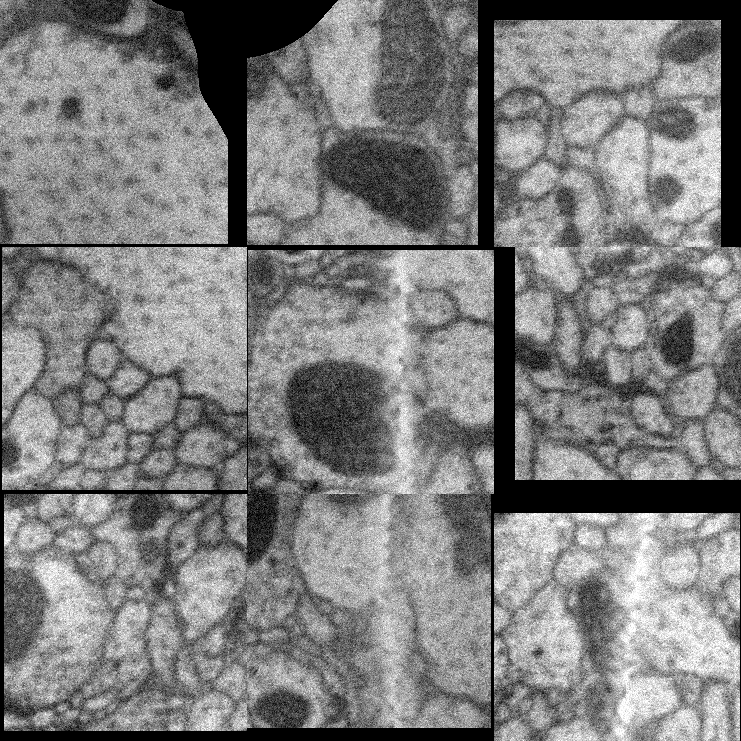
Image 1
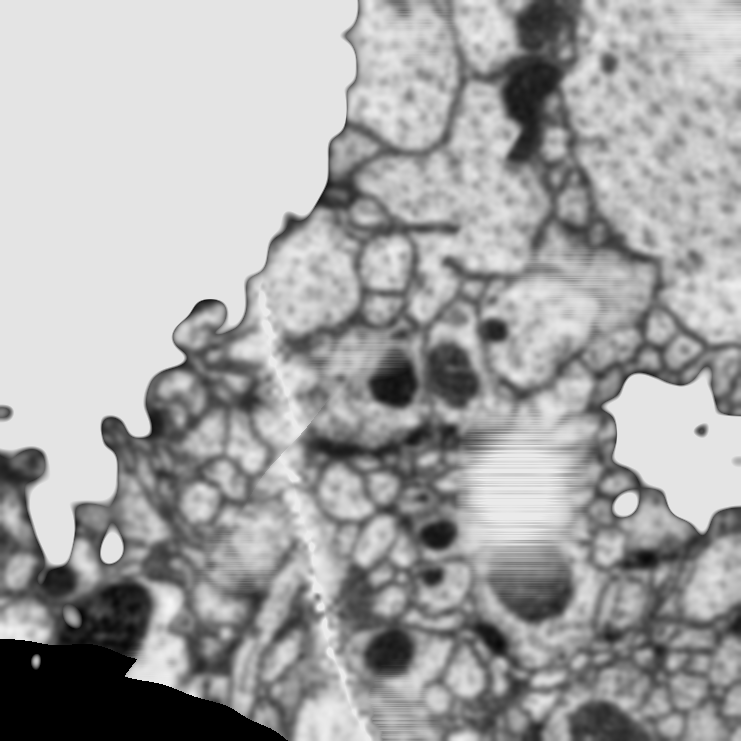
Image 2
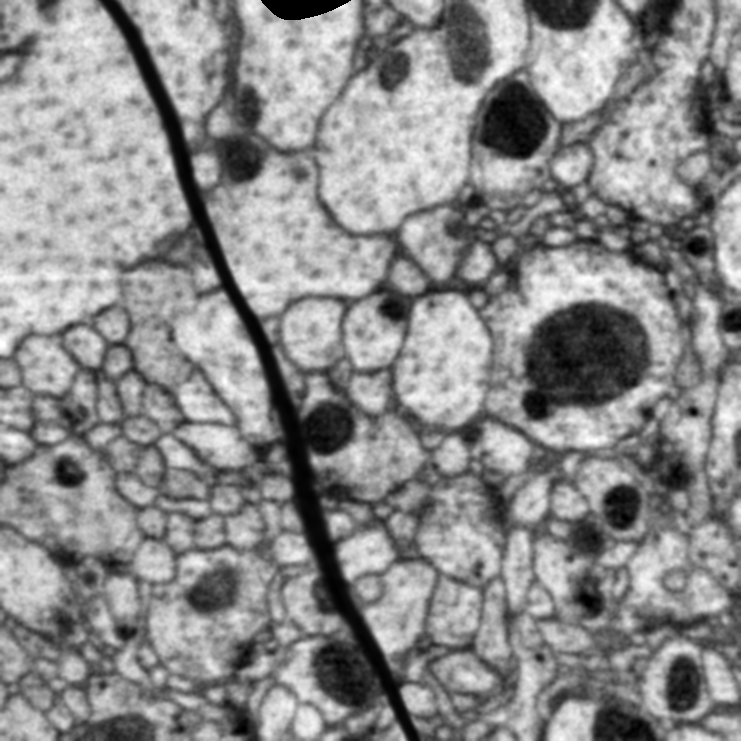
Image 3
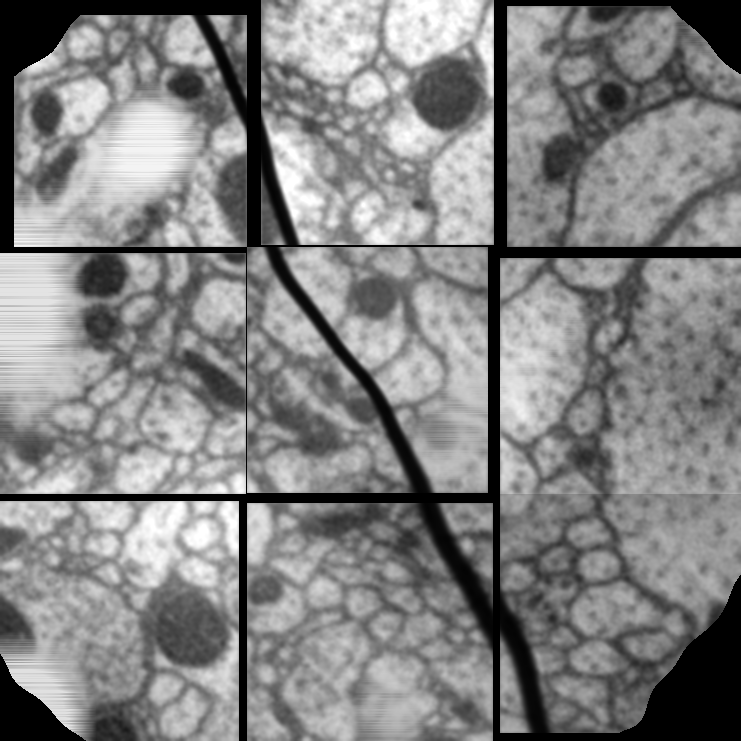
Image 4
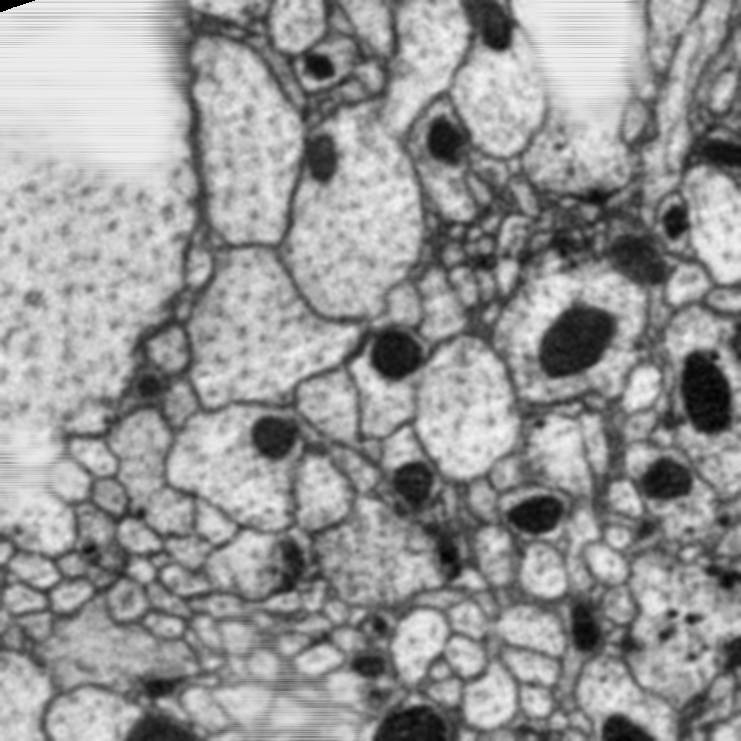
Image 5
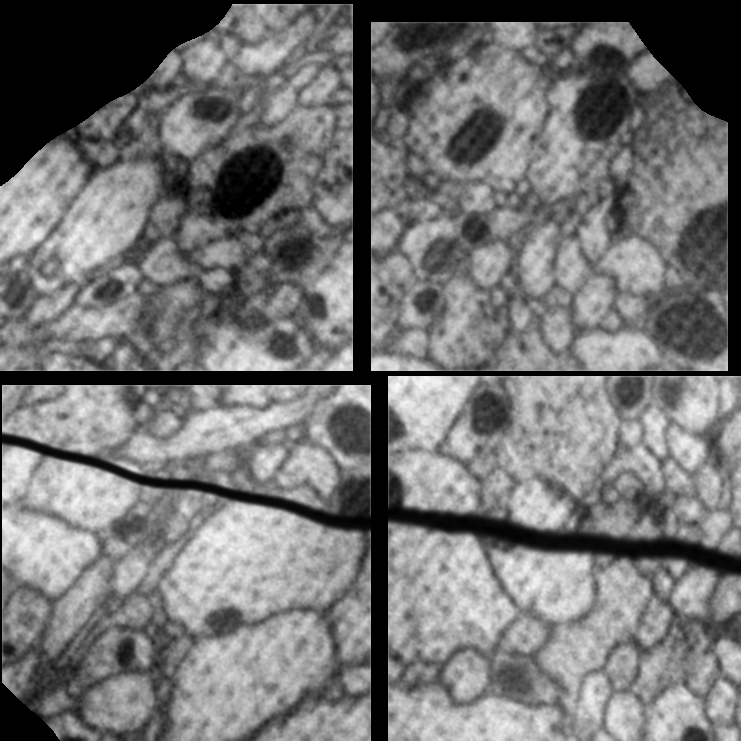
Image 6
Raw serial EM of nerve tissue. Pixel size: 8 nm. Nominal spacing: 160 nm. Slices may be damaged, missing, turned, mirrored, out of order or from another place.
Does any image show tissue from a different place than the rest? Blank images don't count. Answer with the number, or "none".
none

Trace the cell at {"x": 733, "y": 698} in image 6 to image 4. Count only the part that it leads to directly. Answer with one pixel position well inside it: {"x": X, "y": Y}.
{"x": 598, "y": 658}

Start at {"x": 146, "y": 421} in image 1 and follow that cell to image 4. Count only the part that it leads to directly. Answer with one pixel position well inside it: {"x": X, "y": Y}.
{"x": 612, "y": 612}

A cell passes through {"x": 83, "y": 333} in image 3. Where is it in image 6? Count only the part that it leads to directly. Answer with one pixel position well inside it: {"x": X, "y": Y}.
{"x": 625, "y": 717}

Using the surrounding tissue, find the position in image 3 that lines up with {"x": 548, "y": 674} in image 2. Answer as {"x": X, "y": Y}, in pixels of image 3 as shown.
{"x": 199, "y": 681}

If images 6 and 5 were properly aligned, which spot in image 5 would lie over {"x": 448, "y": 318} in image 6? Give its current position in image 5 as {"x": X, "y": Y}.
{"x": 513, "y": 534}

